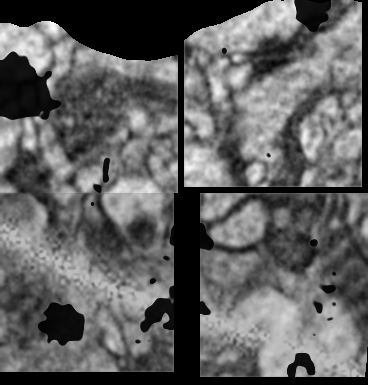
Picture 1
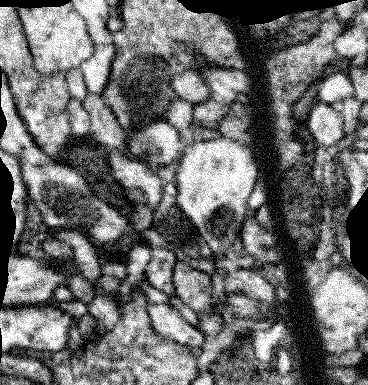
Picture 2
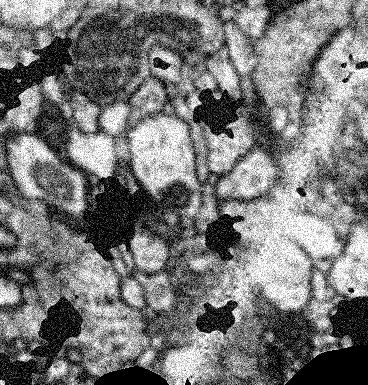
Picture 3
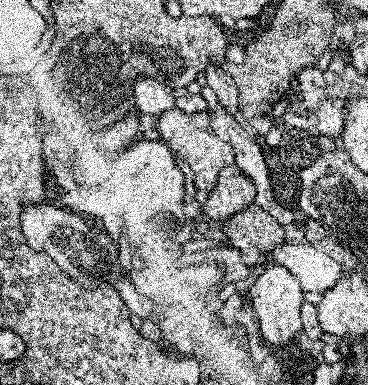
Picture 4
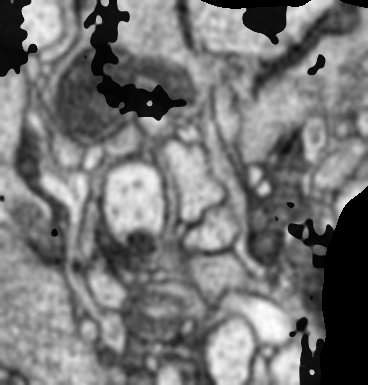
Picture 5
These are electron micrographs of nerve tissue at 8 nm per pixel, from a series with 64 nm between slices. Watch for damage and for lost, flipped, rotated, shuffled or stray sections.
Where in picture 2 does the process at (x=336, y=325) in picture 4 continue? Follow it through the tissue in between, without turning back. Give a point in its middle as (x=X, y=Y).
(x=340, y=313)

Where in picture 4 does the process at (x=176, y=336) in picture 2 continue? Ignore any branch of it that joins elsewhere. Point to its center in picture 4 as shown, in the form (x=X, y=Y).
(x=150, y=331)

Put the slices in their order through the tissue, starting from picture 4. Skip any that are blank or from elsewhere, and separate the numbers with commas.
4, 5, 3, 1, 2

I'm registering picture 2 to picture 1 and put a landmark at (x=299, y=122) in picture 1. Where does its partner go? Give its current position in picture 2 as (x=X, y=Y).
(x=305, y=106)

